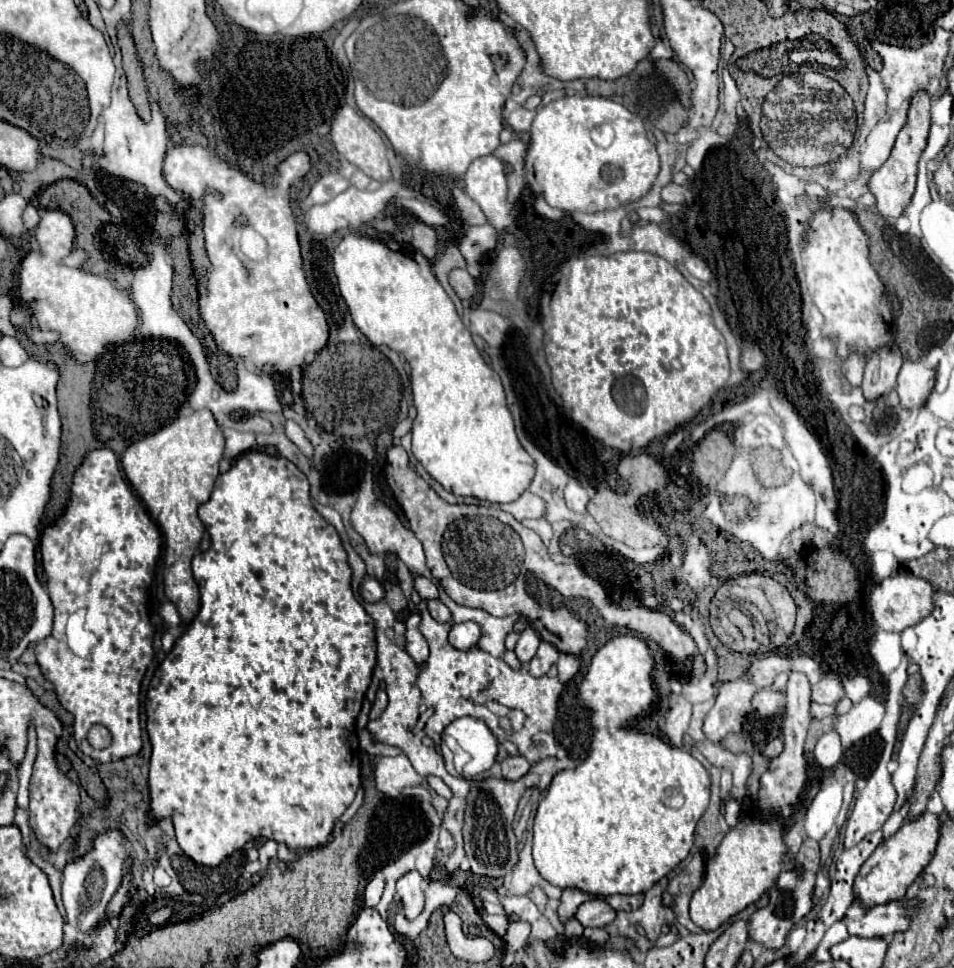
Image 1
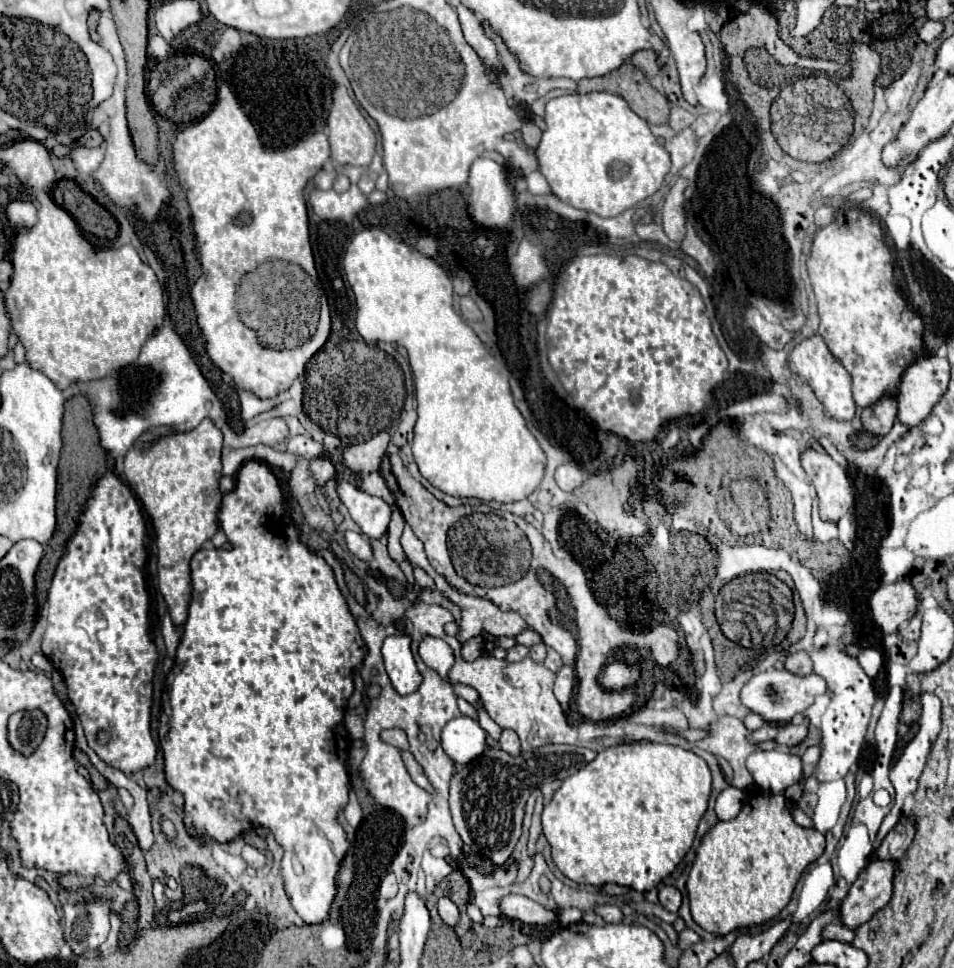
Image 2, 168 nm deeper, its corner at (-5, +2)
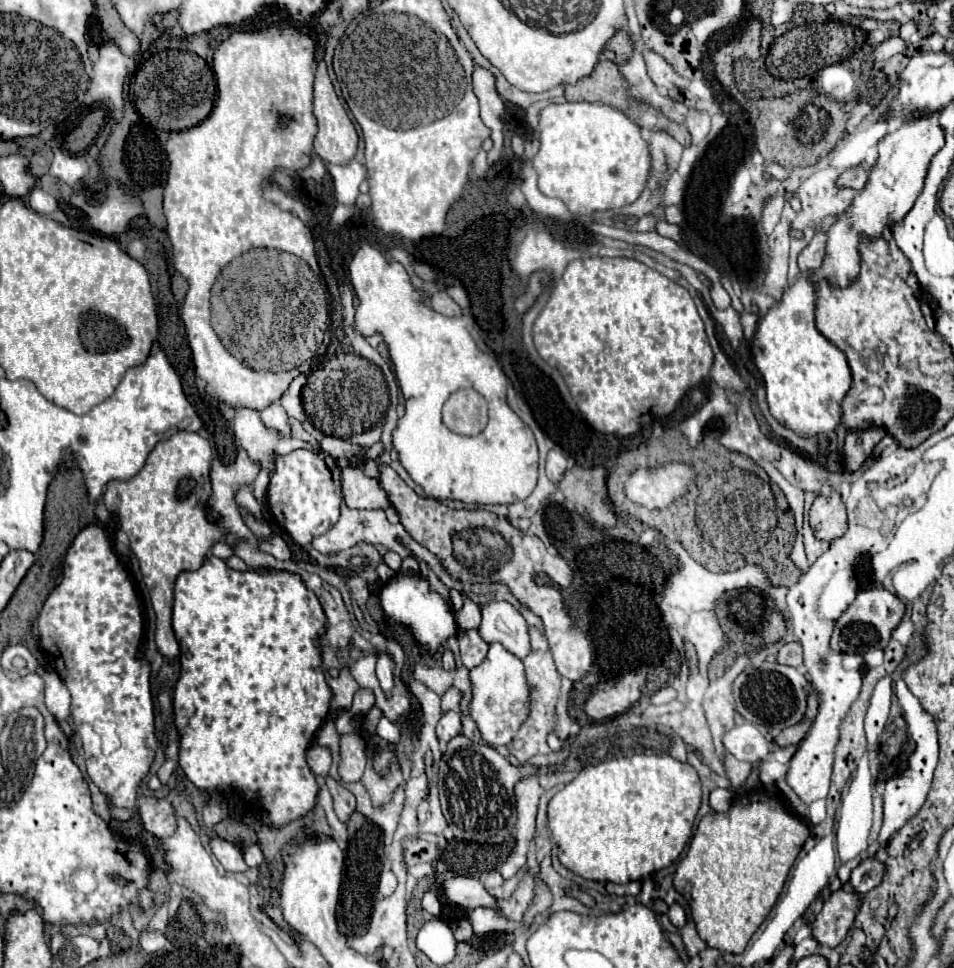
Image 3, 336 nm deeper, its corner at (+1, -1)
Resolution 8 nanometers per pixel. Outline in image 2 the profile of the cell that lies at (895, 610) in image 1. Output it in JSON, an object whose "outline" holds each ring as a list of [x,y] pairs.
{"outline":[[[910,581],[882,585],[870,597],[872,619],[884,633],[892,633],[916,615],[918,603],[916,587]]]}

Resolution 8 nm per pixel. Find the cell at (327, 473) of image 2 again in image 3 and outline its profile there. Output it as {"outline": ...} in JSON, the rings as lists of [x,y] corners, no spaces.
{"outline":[[[300,448],[286,456],[274,456],[274,470],[270,472],[268,504],[284,516],[282,526],[292,540],[300,546],[310,544],[314,538],[328,532],[338,522],[342,502],[340,466],[322,448]]]}

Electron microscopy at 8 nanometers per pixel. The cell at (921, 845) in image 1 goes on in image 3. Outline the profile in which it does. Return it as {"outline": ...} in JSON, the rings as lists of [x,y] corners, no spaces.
{"outline":[[[840,888],[832,892],[810,924],[812,938],[820,946],[838,946],[846,938],[852,926],[852,918],[856,918],[856,906],[860,906],[860,896],[852,894],[850,890]]]}

